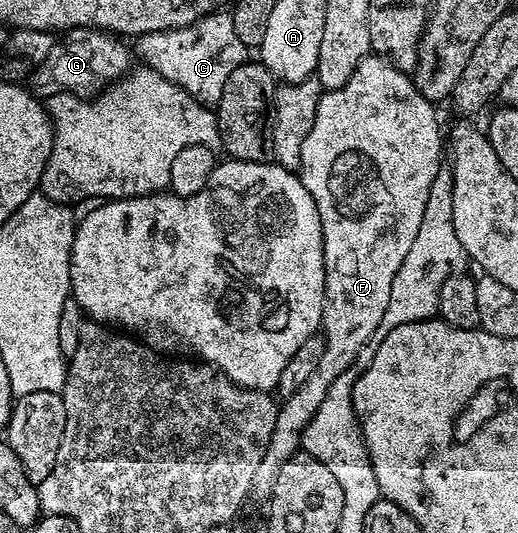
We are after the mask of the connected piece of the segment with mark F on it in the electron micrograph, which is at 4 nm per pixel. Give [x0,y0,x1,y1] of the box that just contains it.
[252,53,445,493]

